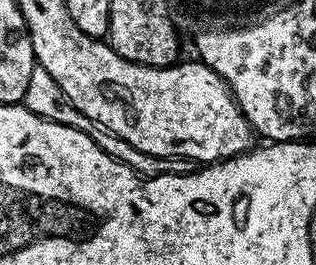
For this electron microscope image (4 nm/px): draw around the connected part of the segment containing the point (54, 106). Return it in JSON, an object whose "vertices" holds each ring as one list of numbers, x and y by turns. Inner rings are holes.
{"vertices":[[35,64,30,74,30,83,26,86,26,95,22,102,24,108,29,109,34,115,38,115,47,121,54,123,62,123,66,127,74,127,78,131,82,131,86,135,90,135,90,139,94,139,94,143,98,143,98,147,102,147,102,151,106,151,106,155,110,155,114,159,121,161,123,165,130,166,134,172,145,177,154,177,157,173,165,173,166,175,183,175,183,173,196,172,198,165,195,161,189,161,186,157,164,157,158,158,154,155,144,154,138,151,136,147,132,147,130,143,118,135,104,129,94,119,87,118,82,111,74,107,68,101,61,87,50,76,50,71,46,71,41,65]]}

